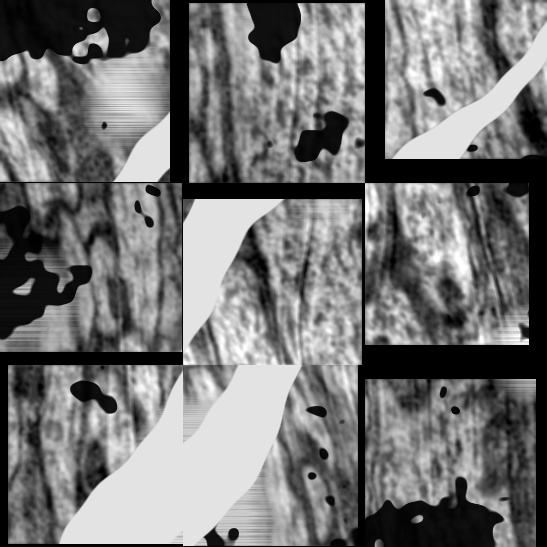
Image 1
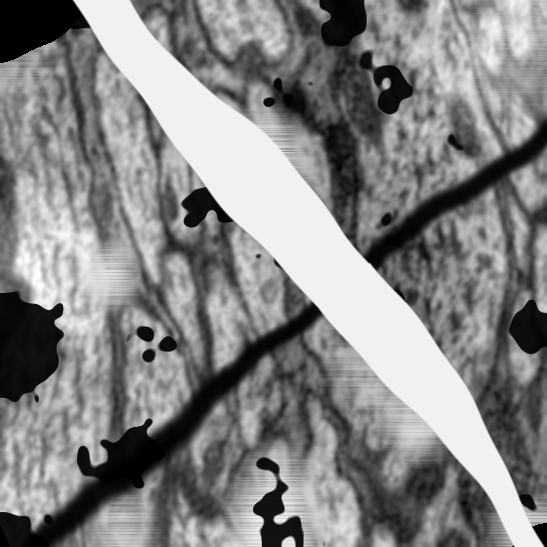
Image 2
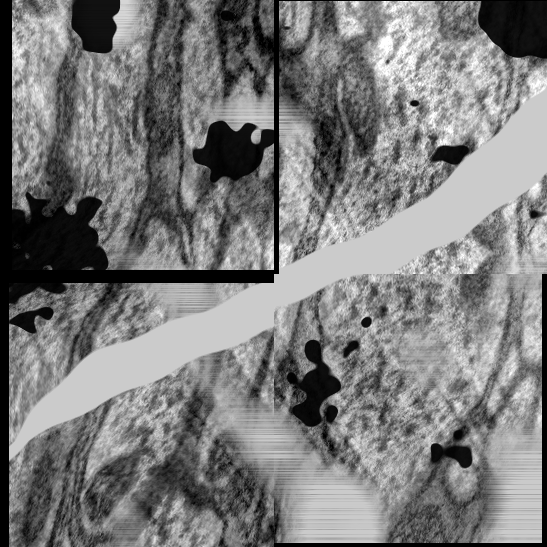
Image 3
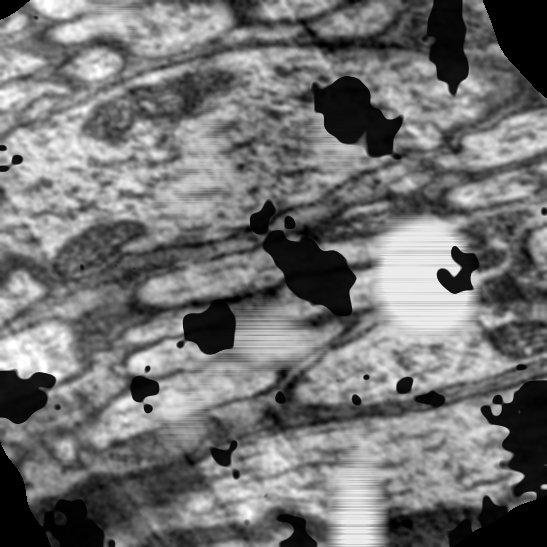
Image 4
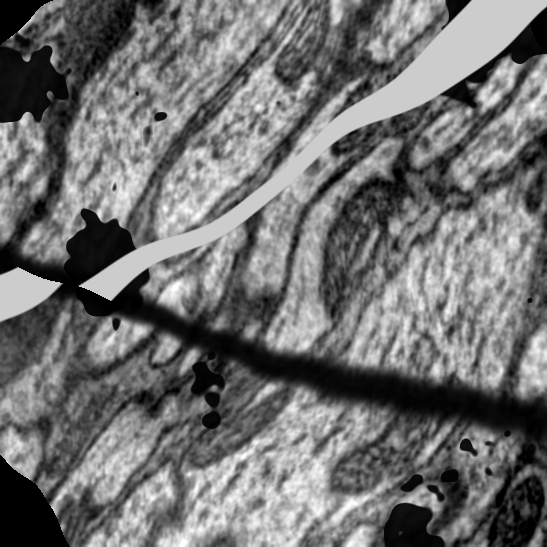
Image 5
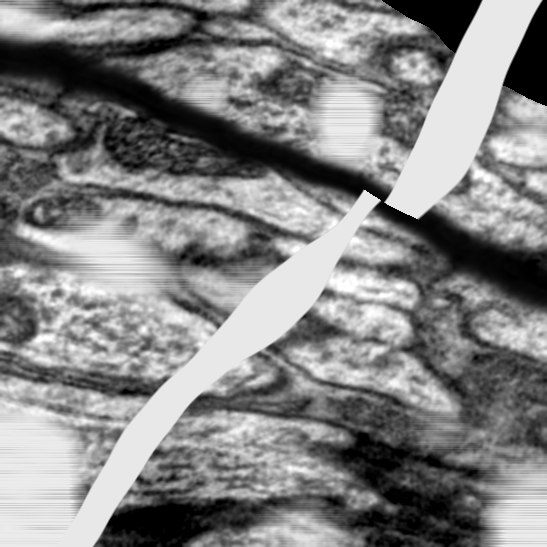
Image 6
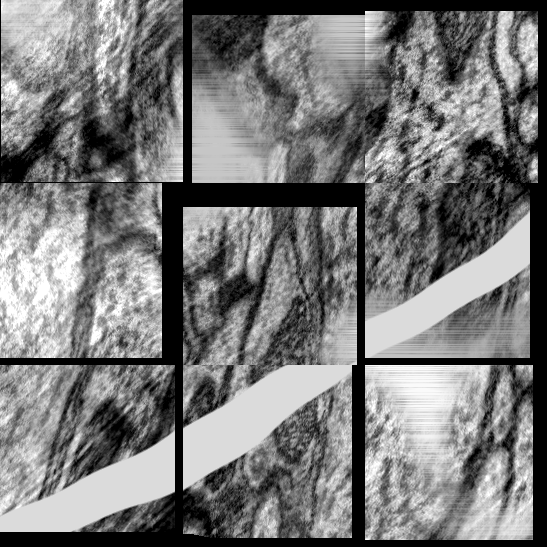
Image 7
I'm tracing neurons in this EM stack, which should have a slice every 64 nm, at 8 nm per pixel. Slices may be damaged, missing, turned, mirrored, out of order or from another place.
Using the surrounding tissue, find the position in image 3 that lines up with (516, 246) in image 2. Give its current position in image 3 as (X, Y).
(495, 379)

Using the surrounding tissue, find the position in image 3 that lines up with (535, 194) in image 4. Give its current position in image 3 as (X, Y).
(255, 543)

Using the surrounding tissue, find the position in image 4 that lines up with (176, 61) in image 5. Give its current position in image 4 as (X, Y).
(463, 452)

